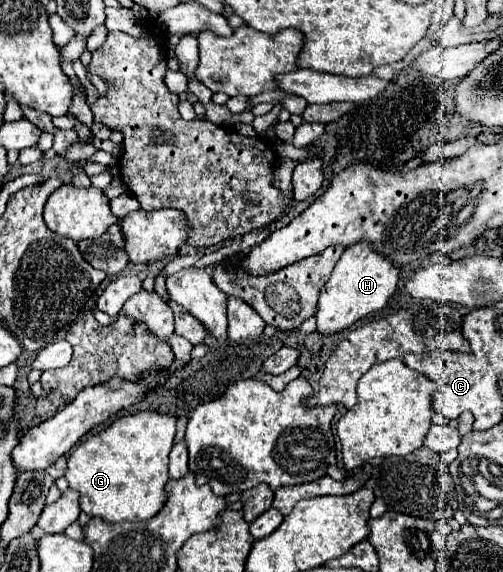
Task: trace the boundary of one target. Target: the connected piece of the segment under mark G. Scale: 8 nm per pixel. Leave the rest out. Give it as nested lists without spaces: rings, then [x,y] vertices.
[[[138,412],[132,416],[122,416],[114,420],[108,428],[90,436],[86,442],[76,446],[68,456],[64,478],[70,484],[70,490],[80,494],[80,508],[90,518],[102,518],[106,522],[124,522],[124,520],[148,520],[152,518],[166,502],[164,484],[168,482],[168,454],[176,434],[176,418],[158,412]]]

